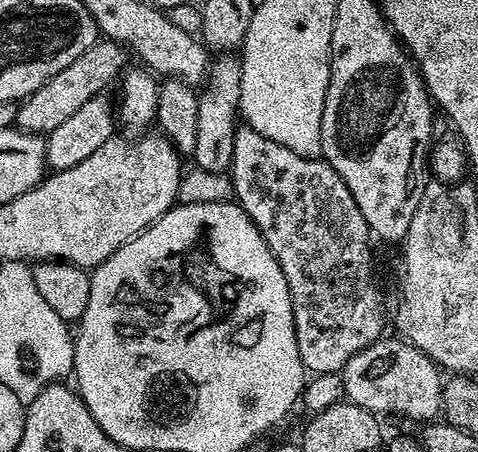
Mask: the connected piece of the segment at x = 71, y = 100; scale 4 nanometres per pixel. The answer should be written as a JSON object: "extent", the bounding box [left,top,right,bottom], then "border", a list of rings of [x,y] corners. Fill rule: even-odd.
{"extent":[16,38,127,134],"border":[[[102,38],[82,52],[77,60],[67,68],[62,68],[61,72],[52,76],[42,87],[38,88],[30,97],[21,101],[17,107],[16,121],[17,127],[28,133],[47,134],[71,115],[78,112],[83,104],[100,93],[113,80],[113,82],[123,73],[127,65],[127,53],[119,43]]]}

